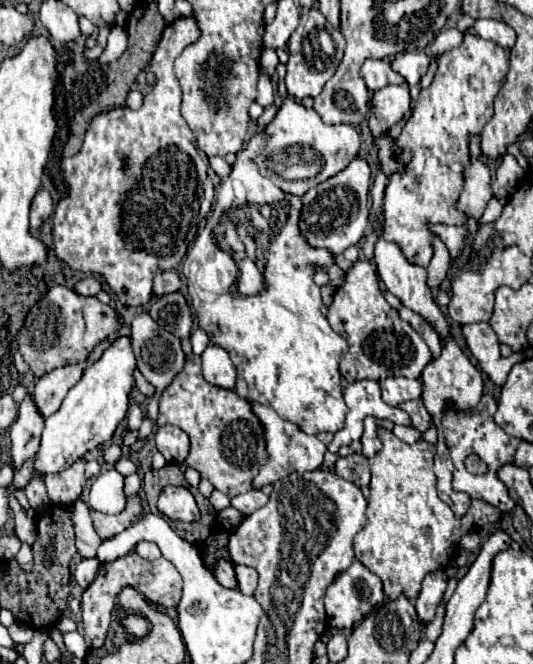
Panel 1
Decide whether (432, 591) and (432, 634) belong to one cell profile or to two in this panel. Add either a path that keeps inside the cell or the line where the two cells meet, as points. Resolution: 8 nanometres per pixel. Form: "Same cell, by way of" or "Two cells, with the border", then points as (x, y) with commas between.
Two cells, with the border (424, 626), (426, 626), (429, 622), (431, 622), (431, 620), (433, 620), (433, 618), (435, 617), (435, 612), (437, 611), (439, 604), (443, 600)

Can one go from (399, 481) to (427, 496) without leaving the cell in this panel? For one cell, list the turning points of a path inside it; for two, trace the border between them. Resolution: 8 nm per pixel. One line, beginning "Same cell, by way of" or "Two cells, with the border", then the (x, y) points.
Same cell, by way of (416, 485)

